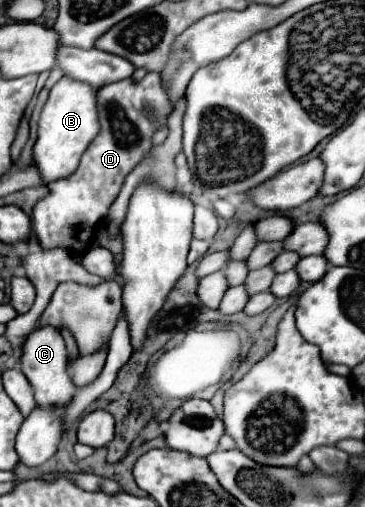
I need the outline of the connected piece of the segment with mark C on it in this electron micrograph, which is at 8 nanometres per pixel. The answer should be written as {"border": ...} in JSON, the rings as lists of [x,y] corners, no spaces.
{"border":[[[37,327],[23,343],[19,367],[25,373],[25,377],[29,379],[29,383],[33,385],[35,401],[39,407],[65,407],[73,399],[77,387],[73,385],[73,381],[67,373],[69,355],[67,355],[65,341],[63,341],[61,333],[57,333],[57,329]]]}

